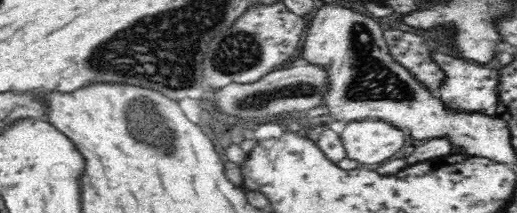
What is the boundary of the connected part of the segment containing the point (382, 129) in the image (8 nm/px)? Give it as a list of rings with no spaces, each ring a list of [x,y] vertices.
[[[350,121],[341,133],[349,159],[367,163],[383,163],[393,157],[405,143],[405,133],[385,121]]]

